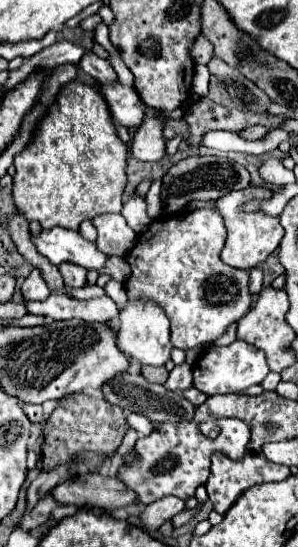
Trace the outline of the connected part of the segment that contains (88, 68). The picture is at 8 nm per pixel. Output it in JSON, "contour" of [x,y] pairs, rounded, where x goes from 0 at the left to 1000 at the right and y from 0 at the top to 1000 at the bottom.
{"contour":[[[312,95],[279,99],[279,106],[265,110],[265,124],[272,124],[279,132],[292,132],[299,139],[312,139],[312,143],[319,143],[326,150],[339,150],[339,154],[359,154],[359,150],[393,146],[393,135],[386,135],[386,128],[372,124],[366,110],[332,106],[332,102],[312,99]]]}

